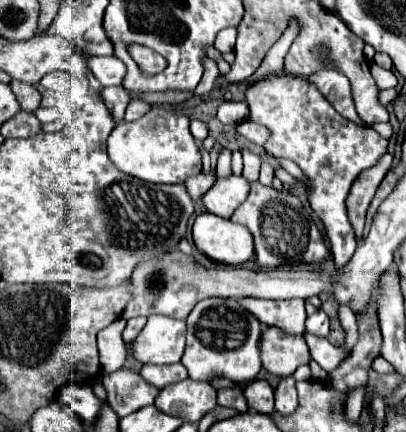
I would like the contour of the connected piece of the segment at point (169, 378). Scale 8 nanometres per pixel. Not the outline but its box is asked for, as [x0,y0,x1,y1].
[139,364,187,388]

